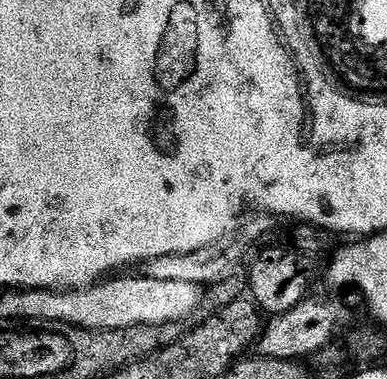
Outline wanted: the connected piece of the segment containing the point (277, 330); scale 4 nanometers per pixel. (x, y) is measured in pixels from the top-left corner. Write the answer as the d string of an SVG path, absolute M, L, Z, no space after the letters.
M306 297L295 308L266 320L262 335L259 336L257 351L265 359L290 359L307 361L310 355L323 351L336 342L348 330L351 311L335 299L313 299Z

